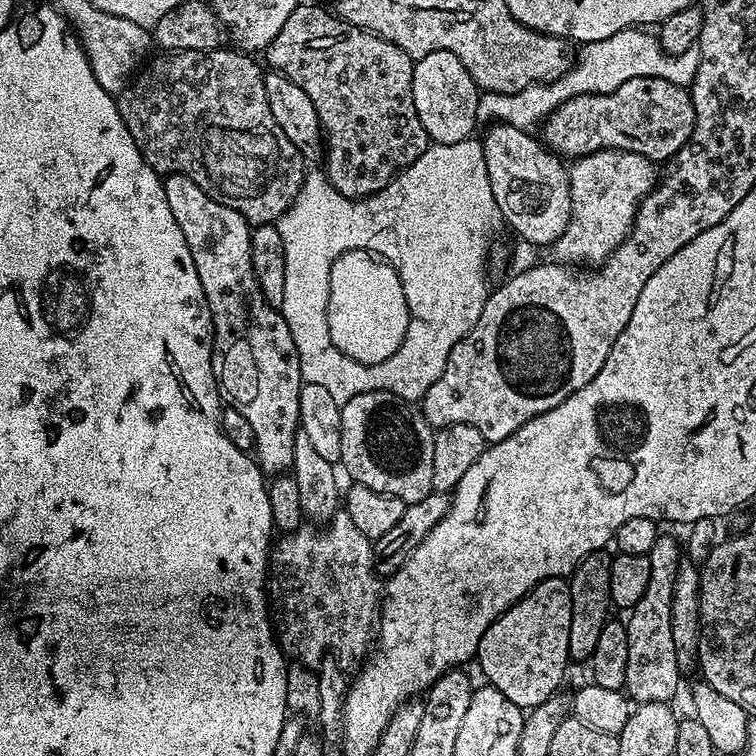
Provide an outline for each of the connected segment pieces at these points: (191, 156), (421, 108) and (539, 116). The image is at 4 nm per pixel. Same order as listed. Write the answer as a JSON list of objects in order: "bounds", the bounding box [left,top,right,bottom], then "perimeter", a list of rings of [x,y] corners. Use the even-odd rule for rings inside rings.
[{"bounds":[115,46,306,225],"perimeter":[[[221,46],[215,48],[213,52],[169,52],[160,54],[157,60],[149,59],[143,71],[115,97],[116,109],[122,114],[122,122],[126,122],[126,130],[130,130],[130,138],[134,138],[134,146],[138,146],[142,158],[153,170],[164,176],[173,176],[177,172],[190,178],[194,186],[198,186],[207,196],[214,198],[214,202],[222,206],[230,206],[230,210],[238,210],[238,214],[242,214],[242,218],[246,218],[249,225],[270,224],[279,220],[285,210],[295,204],[296,196],[300,193],[300,187],[306,175],[305,157],[297,153],[294,142],[290,142],[290,138],[282,134],[282,126],[278,126],[278,122],[274,122],[274,116],[270,114],[262,68],[252,61],[255,59],[251,55],[240,50],[227,52],[226,48]]]},{"bounds":[411,51,480,145],"perimeter":[[[431,51],[419,57],[412,67],[411,94],[414,95],[419,121],[433,143],[456,145],[475,133],[473,130],[478,118],[480,89],[456,54],[450,51]]]},{"bounds":[500,27,700,130],"perimeter":[[[643,27],[618,30],[618,34],[610,34],[610,38],[602,38],[593,44],[585,44],[579,49],[578,59],[567,72],[561,74],[556,80],[542,84],[532,84],[526,90],[513,92],[511,96],[501,99],[500,108],[505,117],[511,118],[517,128],[525,130],[535,129],[541,122],[547,120],[548,115],[559,104],[565,104],[575,96],[589,96],[618,90],[622,82],[630,82],[630,78],[666,78],[666,82],[690,86],[698,74],[700,65],[699,47],[686,50],[677,56],[668,55],[668,51],[660,45],[659,39],[652,36],[651,31]]]}]

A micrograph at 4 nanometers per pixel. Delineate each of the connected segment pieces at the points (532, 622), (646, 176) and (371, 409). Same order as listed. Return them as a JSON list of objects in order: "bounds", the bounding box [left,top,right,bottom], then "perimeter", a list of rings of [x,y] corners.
[{"bounds":[474,576,570,710],"perimeter":[[[555,576],[536,584],[482,634],[474,657],[491,687],[497,688],[521,710],[531,710],[561,691],[564,671],[570,667],[570,614],[568,580]]]},{"bounds":[550,148,657,266],"perimeter":[[[603,148],[575,157],[567,165],[570,182],[570,222],[550,245],[551,259],[565,266],[599,266],[632,233],[636,211],[657,187],[657,165],[642,154]]]},{"bounds":[340,392,434,506],"perimeter":[[[367,392],[350,398],[340,409],[342,422],[342,454],[340,464],[355,483],[394,498],[402,498],[405,506],[422,502],[432,493],[434,482],[434,429],[426,422],[423,411],[416,412],[411,403],[389,392]]]}]

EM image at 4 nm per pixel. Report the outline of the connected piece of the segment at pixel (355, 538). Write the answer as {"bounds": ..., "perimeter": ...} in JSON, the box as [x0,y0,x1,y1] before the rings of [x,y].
{"bounds":[266,510,382,666],"perimeter":[[[343,510],[336,512],[323,526],[317,526],[315,523],[308,522],[301,527],[295,528],[292,532],[283,533],[279,538],[281,540],[278,541],[279,539],[277,539],[270,548],[268,574],[266,577],[266,595],[270,609],[270,623],[274,629],[274,635],[279,643],[281,653],[288,658],[293,656],[296,659],[293,661],[299,662],[304,666],[316,666],[329,654],[344,662],[345,660],[363,661],[370,645],[373,643],[374,625],[377,623],[378,609],[382,604],[382,580],[376,571],[373,541],[368,540],[366,534],[362,534],[362,530],[358,530],[358,526],[354,526],[354,522],[350,522],[350,514]]]}

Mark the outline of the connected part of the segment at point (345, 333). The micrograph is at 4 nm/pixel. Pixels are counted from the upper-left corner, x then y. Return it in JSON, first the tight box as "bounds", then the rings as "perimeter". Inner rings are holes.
{"bounds":[327,249,410,365],"perimeter":[[[348,249],[332,263],[328,279],[327,328],[330,330],[331,341],[340,353],[362,365],[384,362],[397,352],[398,346],[405,340],[410,320],[402,282],[387,261],[379,260],[364,249]]]}

